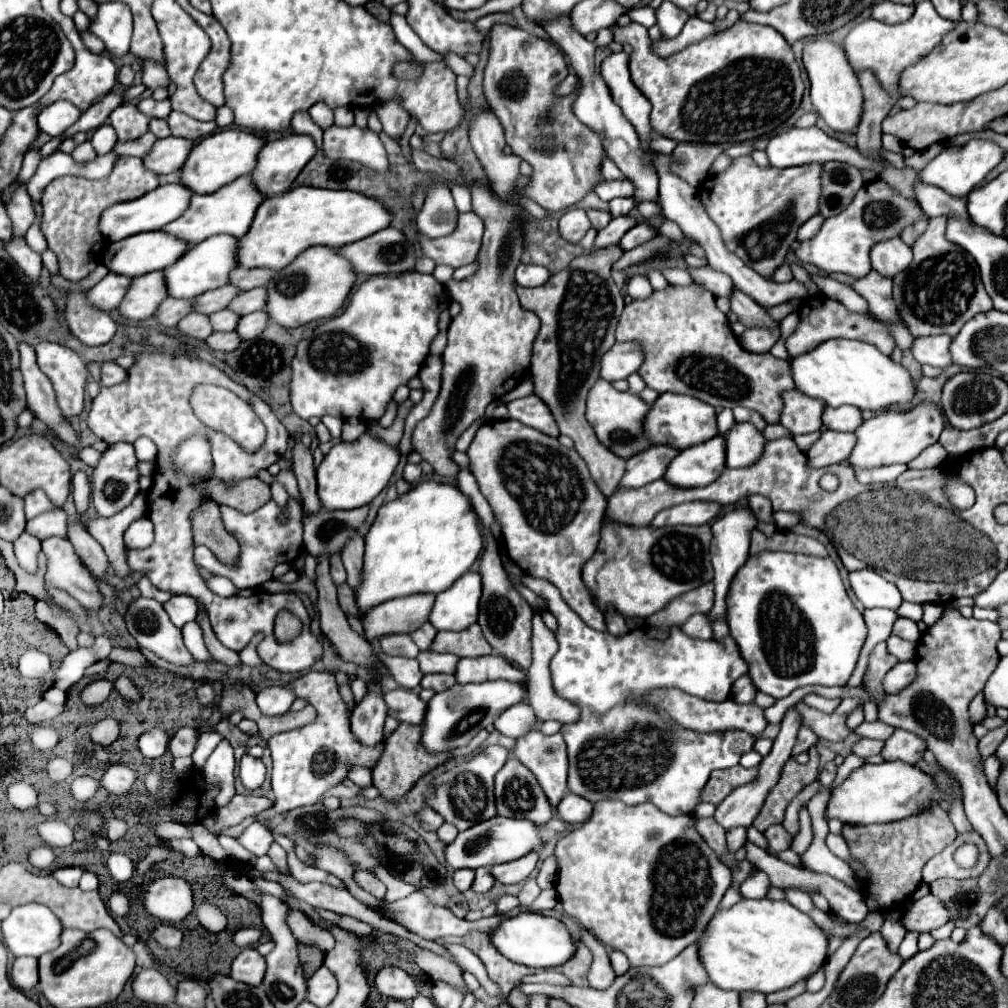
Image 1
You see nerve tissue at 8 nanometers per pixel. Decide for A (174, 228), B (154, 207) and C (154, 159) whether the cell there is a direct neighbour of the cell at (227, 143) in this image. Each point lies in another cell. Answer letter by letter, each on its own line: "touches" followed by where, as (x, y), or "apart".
A: touches (222, 185)
B: touches (187, 187)
C: touches (187, 156)

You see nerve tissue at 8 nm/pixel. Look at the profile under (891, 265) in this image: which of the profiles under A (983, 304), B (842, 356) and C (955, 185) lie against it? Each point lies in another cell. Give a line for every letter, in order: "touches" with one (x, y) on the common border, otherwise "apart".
A: touches (908, 265)
B: apart
C: apart

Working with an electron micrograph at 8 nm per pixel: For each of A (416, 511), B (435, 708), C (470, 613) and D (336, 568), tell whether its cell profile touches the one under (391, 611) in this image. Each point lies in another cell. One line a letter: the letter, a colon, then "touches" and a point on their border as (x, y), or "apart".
A: touches (400, 597)
B: apart
C: touches (432, 607)
D: apart

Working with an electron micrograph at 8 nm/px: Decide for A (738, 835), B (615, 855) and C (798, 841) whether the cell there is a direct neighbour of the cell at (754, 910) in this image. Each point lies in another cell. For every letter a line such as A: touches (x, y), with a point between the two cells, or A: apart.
A: apart
B: touches (707, 924)
C: apart

